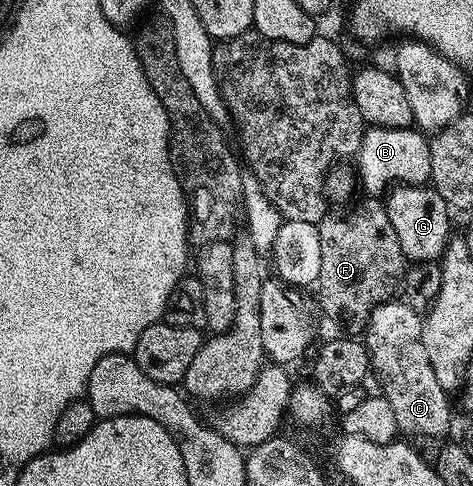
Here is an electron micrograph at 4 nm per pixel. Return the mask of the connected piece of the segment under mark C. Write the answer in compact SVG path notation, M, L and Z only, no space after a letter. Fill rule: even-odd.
M391 300L380 304L371 313L366 321L364 331L364 345L370 353L370 369L373 377L378 377L382 385L381 397L387 398L392 404L392 413L396 415L396 424L403 435L423 434L426 438L438 438L450 430L450 402L448 392L440 388L435 374L432 372L432 363L428 361L428 352L424 352L422 339L423 315L413 310L406 301Z

